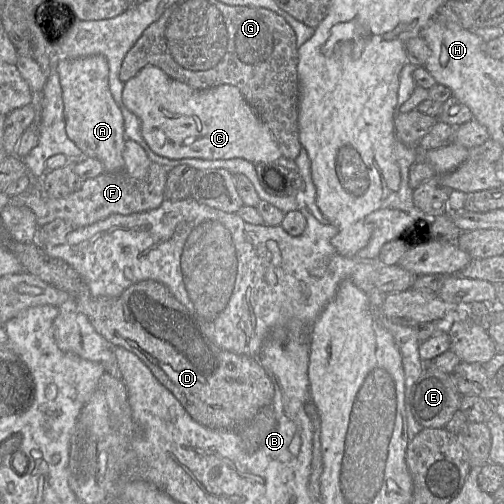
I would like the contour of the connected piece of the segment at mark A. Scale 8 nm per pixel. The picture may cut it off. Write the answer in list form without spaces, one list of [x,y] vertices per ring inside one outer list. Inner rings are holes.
[[[102,55],[76,59],[60,58],[57,70],[62,89],[67,136],[85,157],[99,160],[104,172],[123,172],[123,150],[126,140],[124,120],[109,89],[109,68],[106,58]]]

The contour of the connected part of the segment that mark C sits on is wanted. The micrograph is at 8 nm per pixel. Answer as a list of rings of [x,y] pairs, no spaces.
[[[147,65],[124,83],[124,105],[141,123],[141,135],[156,154],[170,159],[242,158],[251,163],[275,162],[282,152],[267,125],[235,86],[195,89]]]

